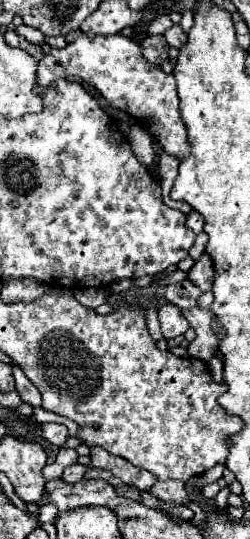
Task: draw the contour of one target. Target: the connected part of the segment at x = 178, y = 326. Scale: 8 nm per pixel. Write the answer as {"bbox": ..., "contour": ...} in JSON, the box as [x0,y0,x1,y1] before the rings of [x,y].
{"bbox":[159,305,189,339],"contour":[[[163,305],[159,309],[159,321],[161,321],[161,331],[165,339],[173,339],[177,335],[183,335],[189,329],[189,323],[185,319],[185,315],[181,315],[183,311],[177,305]]]}

